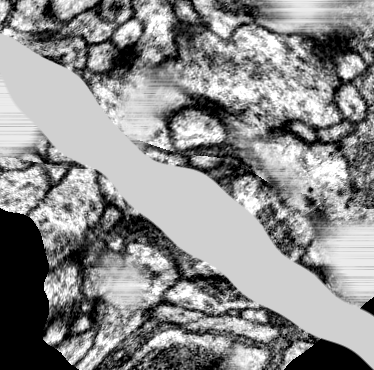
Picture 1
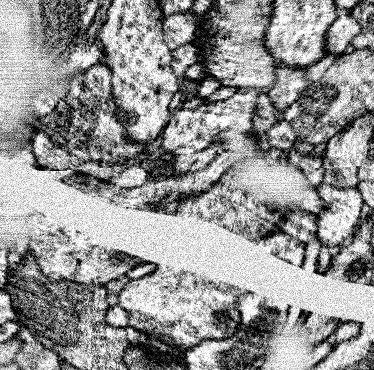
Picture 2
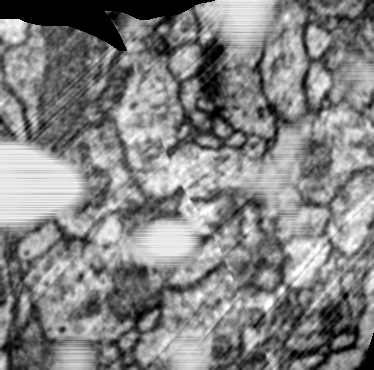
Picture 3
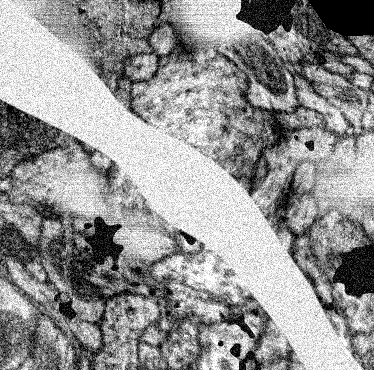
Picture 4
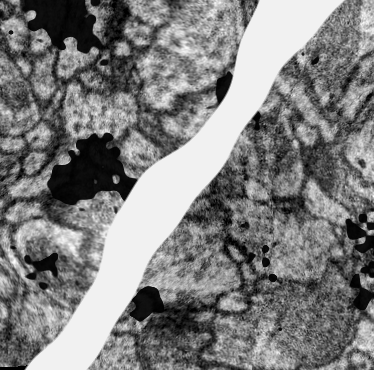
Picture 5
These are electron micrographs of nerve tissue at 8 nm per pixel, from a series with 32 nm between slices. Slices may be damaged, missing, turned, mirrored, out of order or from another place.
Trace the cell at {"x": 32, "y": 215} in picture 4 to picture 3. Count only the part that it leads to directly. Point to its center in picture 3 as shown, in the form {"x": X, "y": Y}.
{"x": 33, "y": 244}

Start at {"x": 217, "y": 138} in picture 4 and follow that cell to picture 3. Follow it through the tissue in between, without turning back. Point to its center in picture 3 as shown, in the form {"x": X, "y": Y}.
{"x": 201, "y": 332}

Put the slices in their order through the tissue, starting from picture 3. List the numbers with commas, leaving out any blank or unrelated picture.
3, 2, 5, 1, 4

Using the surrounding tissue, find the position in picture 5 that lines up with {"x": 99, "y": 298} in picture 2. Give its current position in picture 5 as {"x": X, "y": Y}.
{"x": 259, "y": 292}

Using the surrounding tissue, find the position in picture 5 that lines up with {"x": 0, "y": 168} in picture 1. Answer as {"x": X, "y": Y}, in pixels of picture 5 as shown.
{"x": 16, "y": 14}

